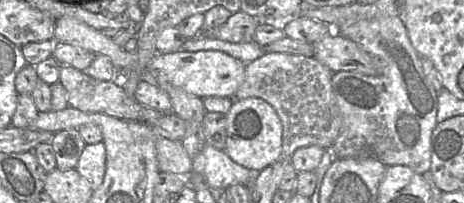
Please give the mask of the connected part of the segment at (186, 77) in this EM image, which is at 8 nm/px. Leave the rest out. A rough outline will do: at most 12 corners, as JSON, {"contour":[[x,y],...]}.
{"contour":[[221,51],[157,53],[148,70],[201,99],[234,98],[245,64]]}

